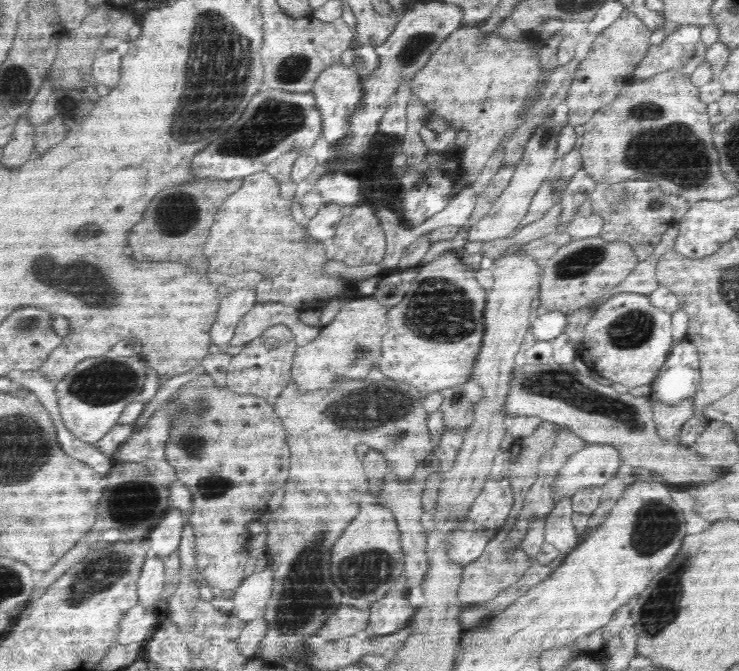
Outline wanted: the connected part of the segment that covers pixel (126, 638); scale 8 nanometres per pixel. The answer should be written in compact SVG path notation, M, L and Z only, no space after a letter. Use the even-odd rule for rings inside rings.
M134 606L132 610L126 612L122 624L120 624L120 636L118 644L132 644L132 642L142 642L152 634L158 626L158 616L154 612L148 612L142 606Z

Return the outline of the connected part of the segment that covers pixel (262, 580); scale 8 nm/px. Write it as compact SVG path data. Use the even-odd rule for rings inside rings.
M270 568L248 576L234 594L234 616L240 620L254 620L264 616L264 608L272 594L272 582L274 572Z

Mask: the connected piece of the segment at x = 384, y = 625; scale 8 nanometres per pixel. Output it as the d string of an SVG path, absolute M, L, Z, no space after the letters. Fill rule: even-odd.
M394 586L382 600L374 602L369 611L366 634L362 636L370 638L386 636L406 628L410 616L414 614L410 606L410 594L398 590L398 586Z

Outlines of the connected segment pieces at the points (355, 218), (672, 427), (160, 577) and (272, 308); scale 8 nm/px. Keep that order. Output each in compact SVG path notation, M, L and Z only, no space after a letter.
M354 205L352 212L345 215L336 226L336 234L334 238L326 240L326 254L328 258L334 260L342 260L349 267L365 266L369 264L380 265L384 255L386 254L385 232L380 226L372 206Z
M650 395L649 400L652 404L653 421L662 439L674 438L683 424L695 414L693 397L685 398L680 404L674 406L658 402L654 395Z
M156 556L146 557L138 580L138 596L144 606L154 606L164 592L164 562Z
M269 300L255 306L244 315L244 318L238 323L236 334L229 343L229 346L244 346L259 338L268 328L277 324L285 324L294 332L298 346L304 346L312 342L320 327L310 327L302 324L299 319L300 311L282 303L272 303Z

